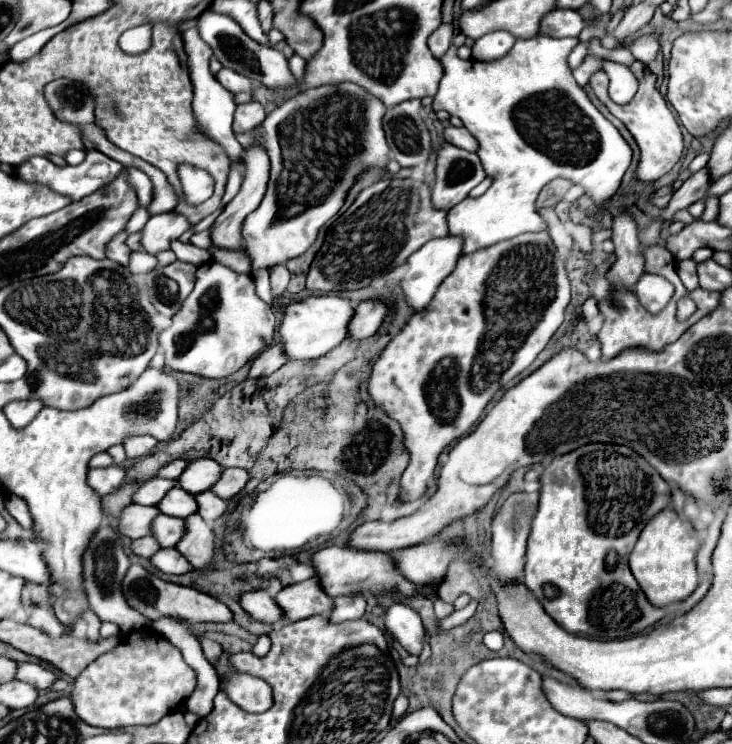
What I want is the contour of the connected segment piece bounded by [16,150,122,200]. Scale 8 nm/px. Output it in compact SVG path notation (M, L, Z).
M88 150L84 162L78 164L78 166L54 166L51 161L44 157L32 157L22 166L16 168L16 176L18 178L28 178L28 182L52 186L54 190L60 190L62 194L68 194L72 200L80 200L80 198L100 190L102 186L110 184L118 176L120 170L122 170L122 166L116 160L100 154L98 150Z

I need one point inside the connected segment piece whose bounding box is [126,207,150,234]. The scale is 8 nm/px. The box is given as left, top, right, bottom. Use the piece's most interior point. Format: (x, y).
(138, 220)

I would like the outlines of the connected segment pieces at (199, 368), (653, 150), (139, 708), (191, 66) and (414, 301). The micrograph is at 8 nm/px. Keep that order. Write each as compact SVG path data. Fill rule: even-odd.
M210 260L198 266L194 290L172 316L170 328L160 334L160 344L168 368L202 378L226 378L272 344L274 326L272 306L256 296L252 276L238 274L224 264ZM208 322L212 326L204 326Z
M634 62L630 66L630 70L638 78L638 92L624 106L614 104L610 100L606 72L596 72L590 78L590 86L596 92L598 100L628 128L628 132L636 140L636 144L640 148L640 162L638 162L638 168L636 168L636 178L644 184L652 184L658 178L662 178L666 172L670 172L674 168L674 164L680 160L684 148L684 145L681 145L681 128L677 119L674 118L674 113L670 112L670 108L664 104L664 98L656 88L656 76L648 68L644 68L642 62Z
M150 626L134 630L126 636L124 642L120 642L114 650L102 654L96 658L74 682L72 690L72 700L76 714L88 722L90 726L100 726L100 728L124 728L124 726L134 726L134 724L154 724L162 716L174 712L188 700L188 696L196 688L196 674L194 670L184 662L180 650L164 636L156 634Z
M188 28L184 32L184 46L186 46L186 54L188 54L188 70L190 70L190 78L194 84L194 114L196 114L196 122L198 128L212 138L214 142L218 142L220 146L224 146L226 154L230 156L230 160L238 160L240 154L244 152L240 144L236 144L234 132L232 132L232 114L236 110L236 102L234 102L234 94L228 92L208 70L208 62L212 58L212 50L210 46L200 38L198 28Z
M448 234L444 238L432 238L430 242L426 242L420 250L416 250L410 258L408 258L408 272L402 280L402 290L406 296L406 302L416 310L424 310L424 306L428 306L428 302L432 300L432 296L436 294L438 286L442 284L442 280L446 276L452 274L452 270L456 268L458 258L462 256L462 236L454 236Z

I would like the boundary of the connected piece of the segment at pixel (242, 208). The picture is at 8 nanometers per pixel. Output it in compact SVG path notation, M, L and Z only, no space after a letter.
M260 148L246 150L244 152L244 182L242 182L242 188L240 188L238 196L230 204L224 206L224 210L220 212L216 222L210 226L212 246L224 248L224 250L240 250L242 248L242 234L240 234L242 224L244 224L246 216L260 206L260 202L266 194L268 178L270 178L270 166L268 166L268 156L264 154L264 150L260 150Z

